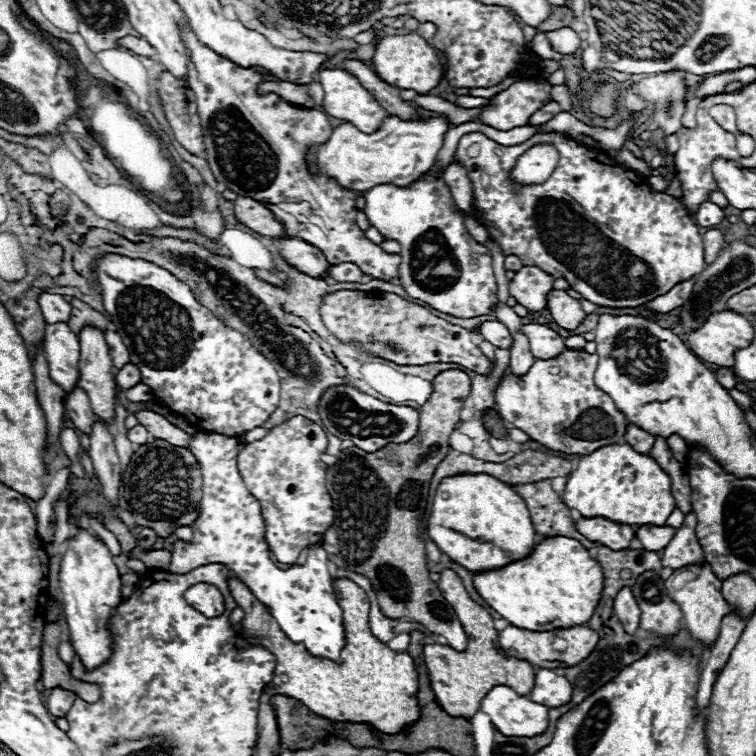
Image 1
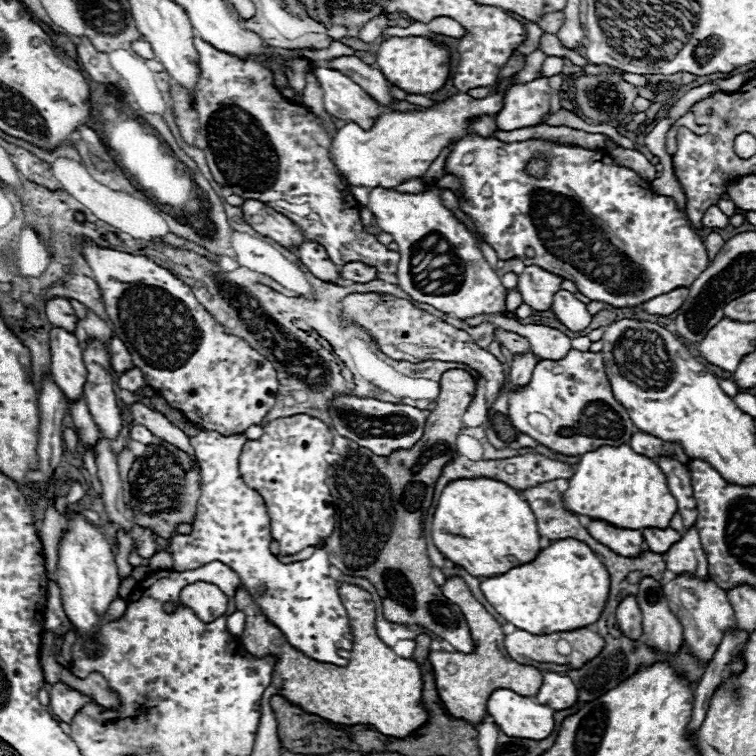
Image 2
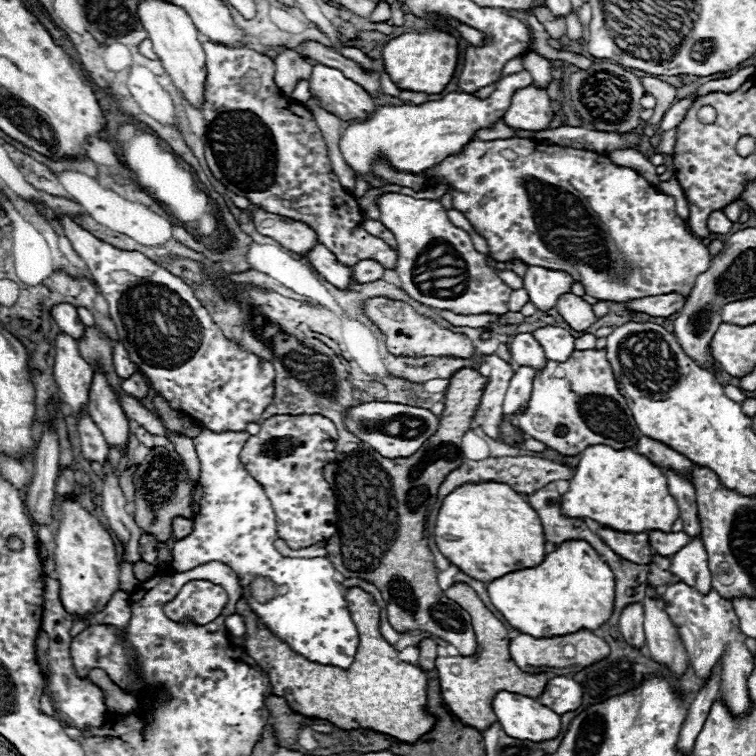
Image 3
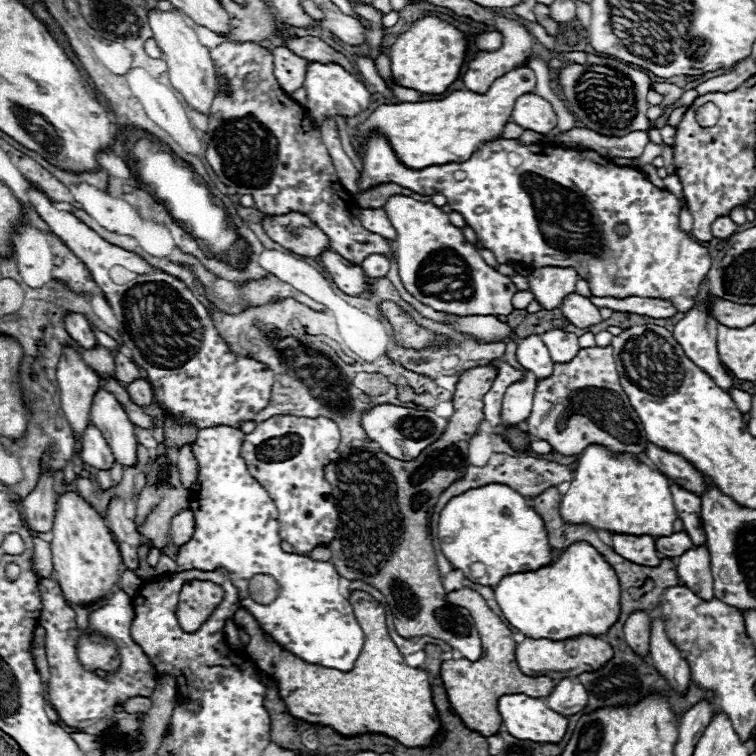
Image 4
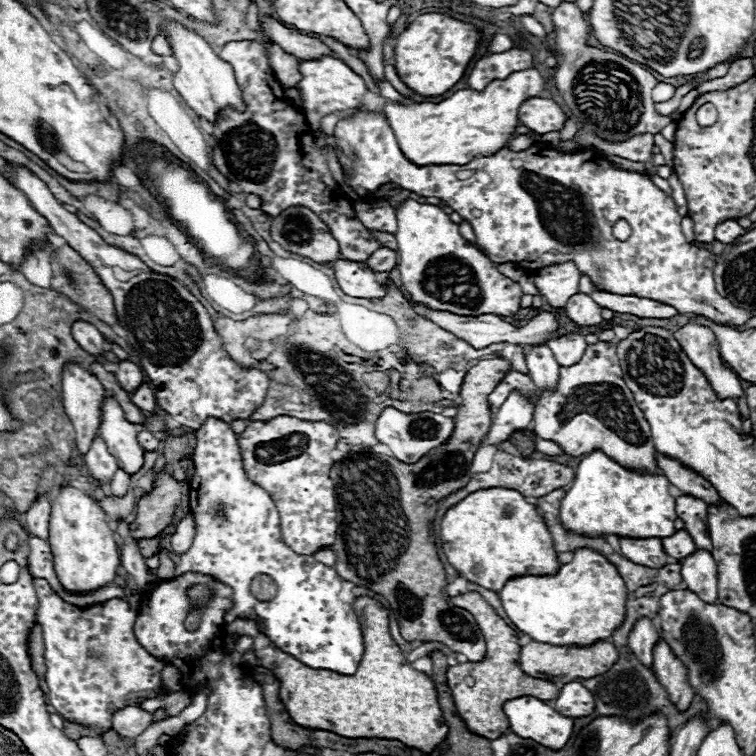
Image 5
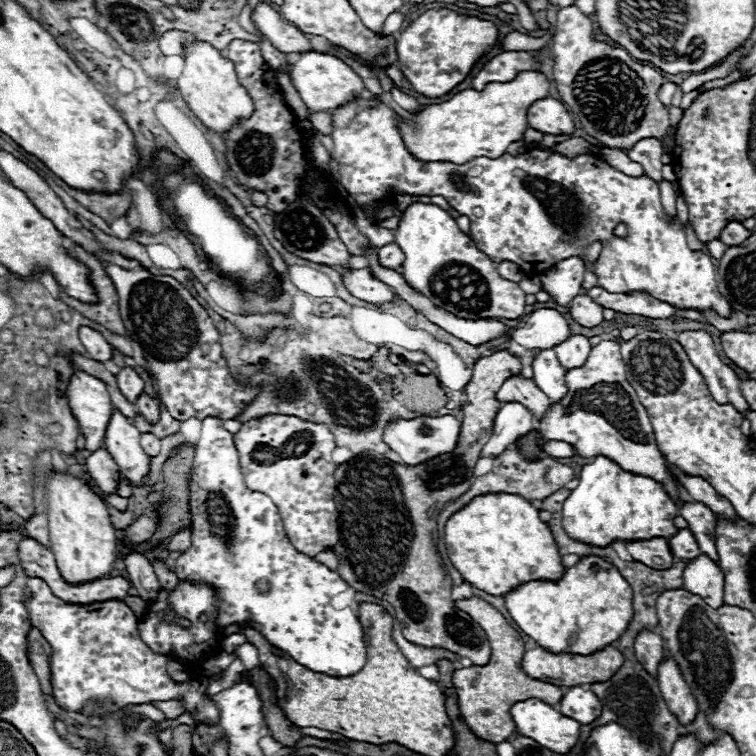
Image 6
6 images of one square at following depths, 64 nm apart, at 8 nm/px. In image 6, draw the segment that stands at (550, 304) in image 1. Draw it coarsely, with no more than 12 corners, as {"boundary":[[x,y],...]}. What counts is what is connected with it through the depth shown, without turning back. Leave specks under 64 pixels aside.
{"boundary":[[578,294],[570,302],[570,316],[594,328],[604,322],[602,306]]}

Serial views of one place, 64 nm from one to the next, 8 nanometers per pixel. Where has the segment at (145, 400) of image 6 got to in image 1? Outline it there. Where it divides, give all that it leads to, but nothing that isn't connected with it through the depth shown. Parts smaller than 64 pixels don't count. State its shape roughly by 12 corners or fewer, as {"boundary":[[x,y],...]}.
{"boundary":[[126,364],[116,372],[116,384],[128,390],[140,382],[140,370]]}

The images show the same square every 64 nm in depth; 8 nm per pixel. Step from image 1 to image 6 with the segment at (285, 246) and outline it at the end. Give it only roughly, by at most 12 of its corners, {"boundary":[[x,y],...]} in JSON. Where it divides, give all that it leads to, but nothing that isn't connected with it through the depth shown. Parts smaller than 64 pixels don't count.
{"boundary":[[342,268],[346,290],[360,300],[390,302],[394,292],[370,268]]}

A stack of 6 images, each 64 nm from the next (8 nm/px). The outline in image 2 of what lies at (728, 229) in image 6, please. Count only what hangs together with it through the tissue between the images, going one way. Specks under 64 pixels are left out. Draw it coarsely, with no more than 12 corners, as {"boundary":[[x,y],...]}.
{"boundary":[[710,206],[702,216],[706,228],[724,228],[728,216],[718,206]]}

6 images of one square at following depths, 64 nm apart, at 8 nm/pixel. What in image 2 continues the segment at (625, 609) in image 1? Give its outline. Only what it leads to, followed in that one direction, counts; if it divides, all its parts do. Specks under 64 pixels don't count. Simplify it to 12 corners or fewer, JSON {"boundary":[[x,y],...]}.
{"boundary":[[634,596],[616,608],[620,630],[630,638],[642,634],[642,610]]}

